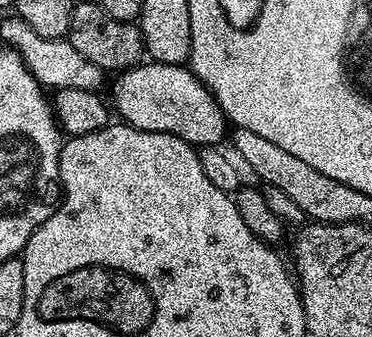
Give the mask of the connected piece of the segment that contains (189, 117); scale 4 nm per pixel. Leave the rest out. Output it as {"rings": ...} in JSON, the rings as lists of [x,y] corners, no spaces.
{"rings":[[[142,62],[137,65],[135,68],[129,68],[127,71],[120,73],[119,78],[114,79],[117,80],[113,84],[113,100],[111,99],[111,108],[114,113],[121,112],[120,119],[124,121],[126,124],[130,124],[133,128],[138,128],[139,130],[147,130],[148,132],[166,132],[167,134],[171,134],[172,136],[178,136],[180,140],[185,140],[188,144],[194,146],[217,146],[222,142],[221,139],[226,139],[227,136],[227,121],[225,118],[225,114],[221,107],[219,106],[219,102],[215,99],[212,94],[207,90],[207,86],[201,81],[201,79],[196,76],[192,70],[188,67],[182,66],[180,64],[158,64],[156,62]]]}

